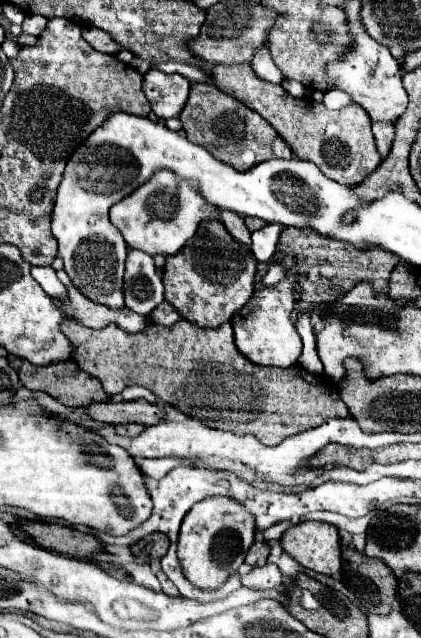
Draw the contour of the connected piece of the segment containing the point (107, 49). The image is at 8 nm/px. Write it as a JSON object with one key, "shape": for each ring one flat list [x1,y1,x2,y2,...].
{"shape":[[94,26,82,28,82,36,84,36,84,40,86,40,94,50,98,50,98,52,118,54,118,50,122,50,122,46,120,46,116,40,112,40,112,36,110,36,108,32,98,30,98,28,94,28]]}

